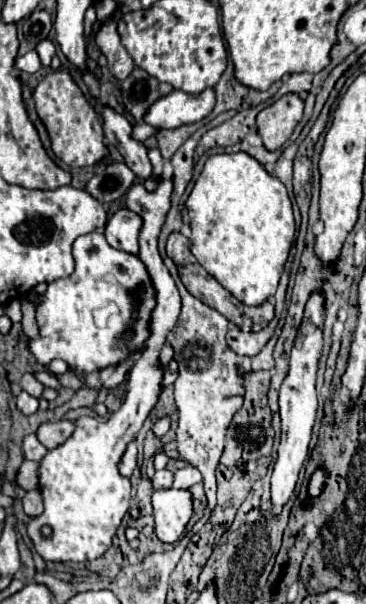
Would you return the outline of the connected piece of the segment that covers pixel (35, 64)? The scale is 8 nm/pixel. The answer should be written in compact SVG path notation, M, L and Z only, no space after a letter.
M28 51L26 55L22 55L22 57L16 59L16 69L18 69L18 71L36 73L40 67L42 67L42 63L40 63L40 57L38 57L36 51Z

